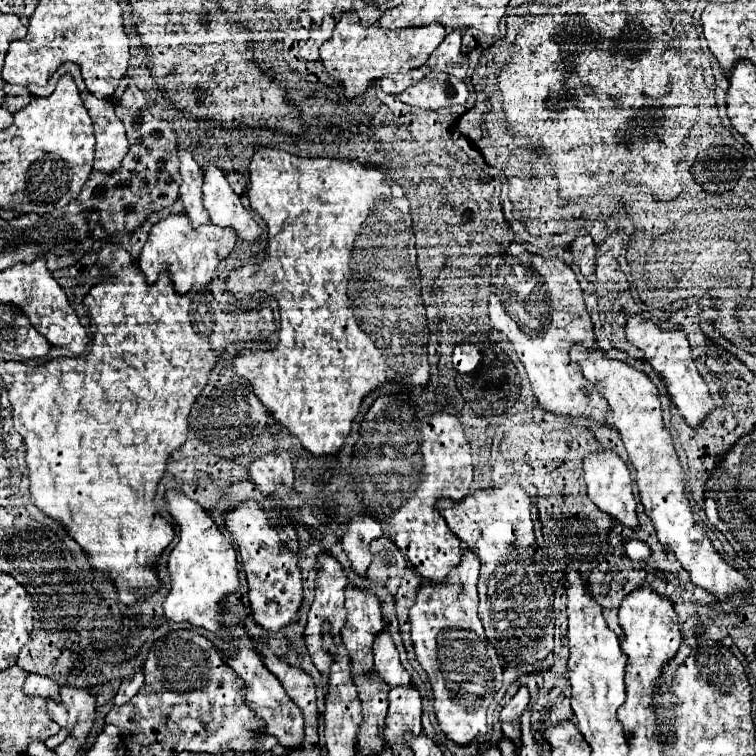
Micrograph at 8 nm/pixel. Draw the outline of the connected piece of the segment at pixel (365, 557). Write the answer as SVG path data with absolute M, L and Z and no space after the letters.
M359 516L359 518L363 518L365 522L349 522L341 546L351 562L351 570L359 576L365 576L369 562L373 558L369 552L369 542L373 540L373 536L369 534L369 516Z

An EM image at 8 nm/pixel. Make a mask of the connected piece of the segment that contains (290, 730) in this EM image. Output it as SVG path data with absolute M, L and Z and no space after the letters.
M247 636L239 638L239 648L237 648L237 656L225 660L237 674L239 678L245 680L247 688L245 688L245 696L247 696L247 706L251 710L255 710L257 718L261 718L265 722L263 730L259 730L261 734L271 734L277 738L277 742L285 748L285 750L293 750L295 746L299 746L299 742L303 742L303 716L297 704L291 702L291 698L287 696L287 692L283 690L281 682L267 670L267 666L263 666L263 660L259 658L255 646L251 648L251 640Z

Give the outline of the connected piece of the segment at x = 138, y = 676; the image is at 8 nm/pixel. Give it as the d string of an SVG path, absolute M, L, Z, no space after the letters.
M137 670L135 676L133 676L133 680L125 680L119 686L119 692L113 698L113 706L119 706L119 704L123 706L127 700L131 700L139 692L141 686L143 686L143 674L141 674L141 670Z

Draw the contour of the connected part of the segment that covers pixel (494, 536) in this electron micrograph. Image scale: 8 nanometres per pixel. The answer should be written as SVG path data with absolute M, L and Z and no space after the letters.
M511 478L503 488L477 490L461 502L439 500L437 510L443 514L449 530L469 548L481 562L479 576L479 618L485 626L487 640L495 646L499 656L515 666L533 664L537 660L545 660L549 652L553 652L553 630L555 630L555 614L553 614L553 586L543 570L543 552L537 546L531 522L531 502L527 492L519 486L519 478Z

